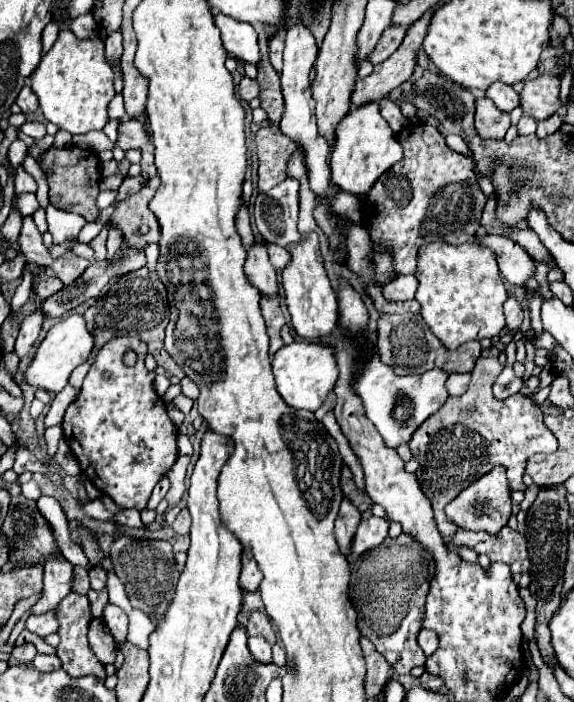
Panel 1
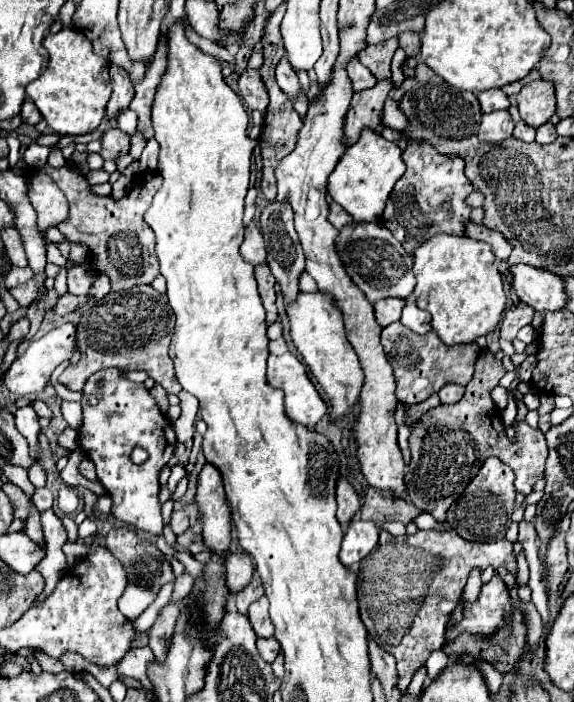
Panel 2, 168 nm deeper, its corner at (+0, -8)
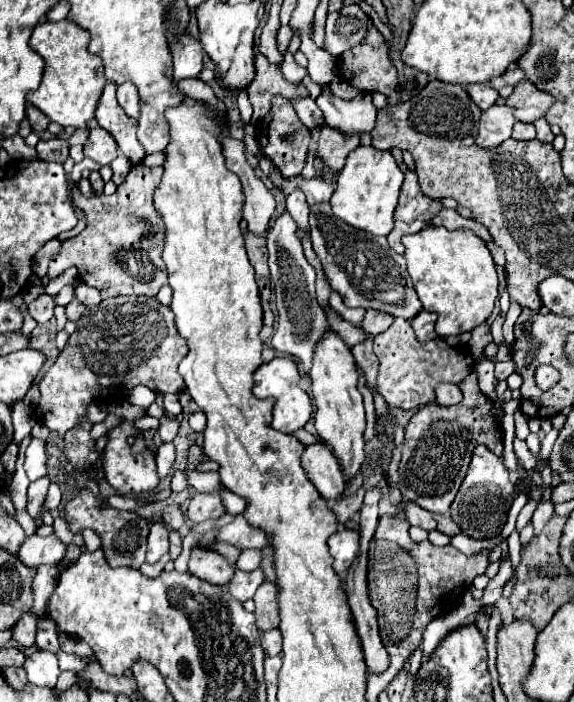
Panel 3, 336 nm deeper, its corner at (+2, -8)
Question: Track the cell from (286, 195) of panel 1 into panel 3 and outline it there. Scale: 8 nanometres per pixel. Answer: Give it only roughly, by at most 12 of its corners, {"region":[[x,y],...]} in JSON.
{"region":[[287,210],[267,230],[279,326],[273,348],[307,372],[329,330],[315,270]]}

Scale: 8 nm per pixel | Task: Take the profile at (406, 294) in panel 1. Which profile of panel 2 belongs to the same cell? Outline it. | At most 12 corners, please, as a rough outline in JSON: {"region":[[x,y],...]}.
{"region":[[405,300],[375,302],[375,320],[381,328],[401,318]]}

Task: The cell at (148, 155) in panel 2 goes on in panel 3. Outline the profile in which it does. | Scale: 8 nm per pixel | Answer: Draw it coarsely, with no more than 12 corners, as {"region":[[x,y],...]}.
{"region":[[189,34],[173,46],[173,86],[199,76],[201,44]]}

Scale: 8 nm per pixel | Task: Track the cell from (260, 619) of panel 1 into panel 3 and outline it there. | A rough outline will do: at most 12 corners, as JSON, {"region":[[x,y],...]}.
{"region":[[263,582],[253,596],[261,632],[277,628],[277,586]]}

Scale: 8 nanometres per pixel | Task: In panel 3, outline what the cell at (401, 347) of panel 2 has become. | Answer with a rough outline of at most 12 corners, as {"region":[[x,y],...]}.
{"region":[[403,318],[375,336],[377,390],[403,410],[435,402],[439,382],[461,384],[467,344],[419,342]]}

